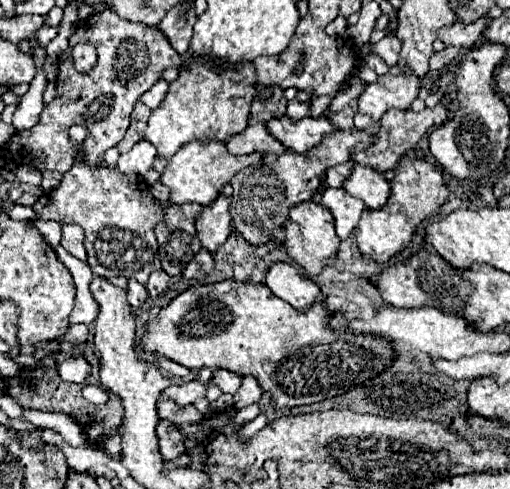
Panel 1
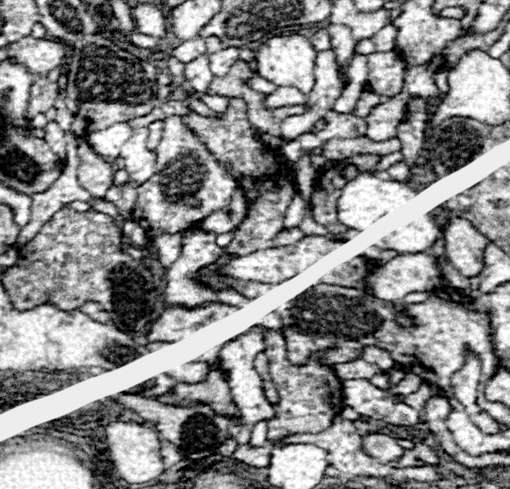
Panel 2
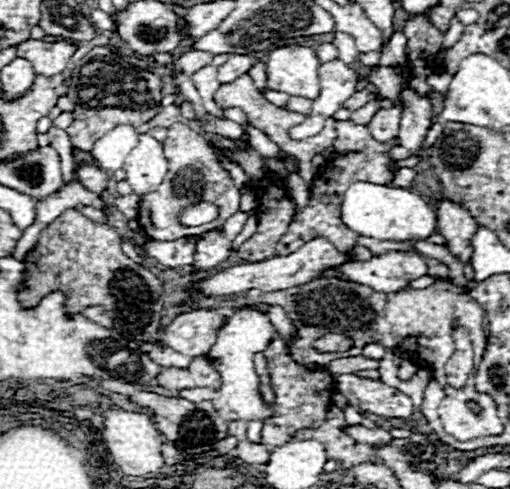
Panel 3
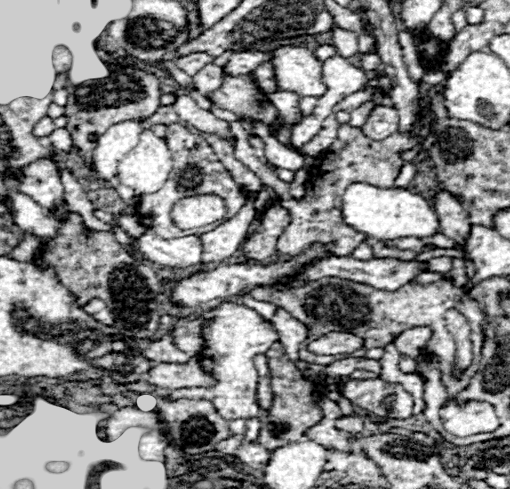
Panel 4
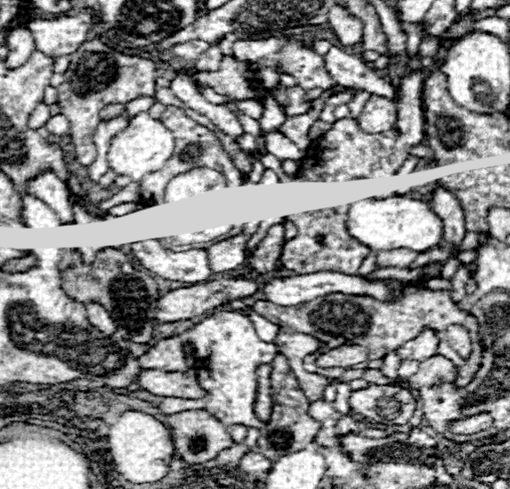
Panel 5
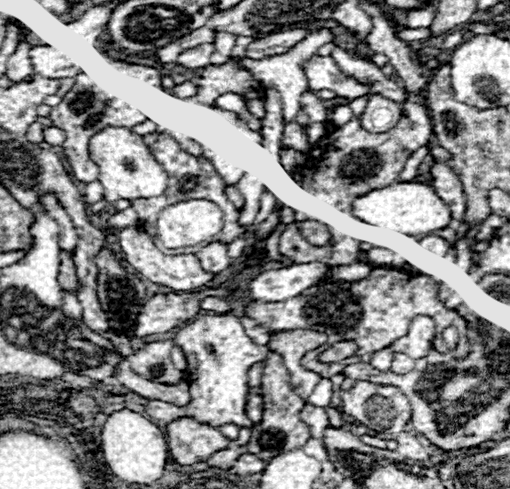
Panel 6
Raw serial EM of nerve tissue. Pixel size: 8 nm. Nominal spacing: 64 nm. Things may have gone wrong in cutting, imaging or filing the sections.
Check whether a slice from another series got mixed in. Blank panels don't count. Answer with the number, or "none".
1

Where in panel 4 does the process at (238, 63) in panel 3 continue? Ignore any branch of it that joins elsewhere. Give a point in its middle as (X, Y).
(241, 64)

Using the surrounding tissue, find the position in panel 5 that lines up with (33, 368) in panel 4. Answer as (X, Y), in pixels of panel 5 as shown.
(35, 380)

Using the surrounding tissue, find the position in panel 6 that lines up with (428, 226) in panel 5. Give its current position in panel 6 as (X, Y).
(432, 210)

